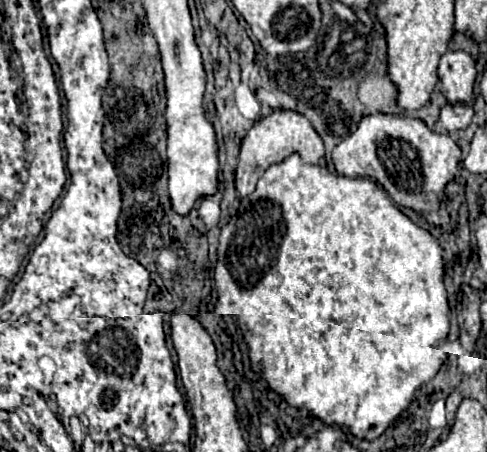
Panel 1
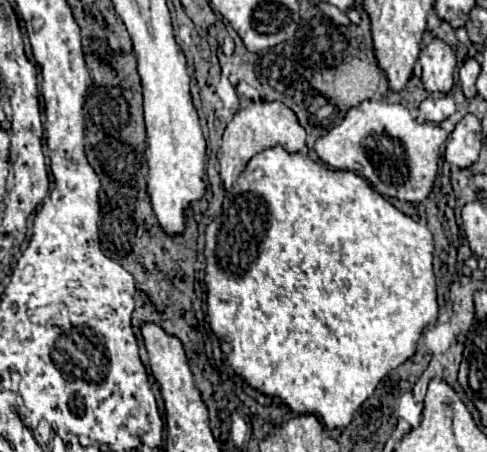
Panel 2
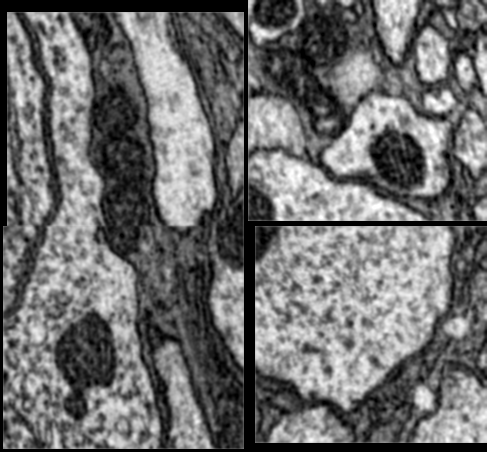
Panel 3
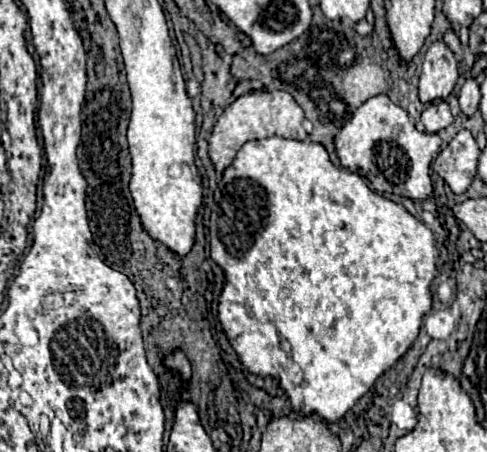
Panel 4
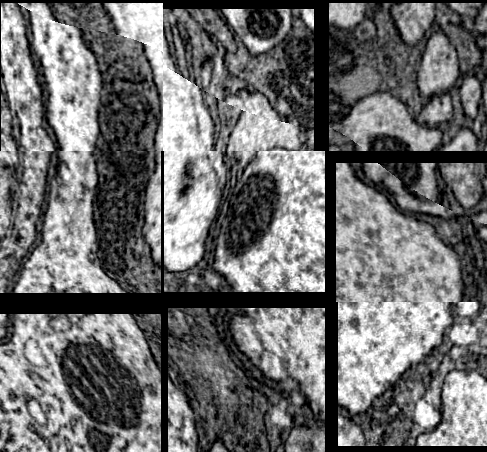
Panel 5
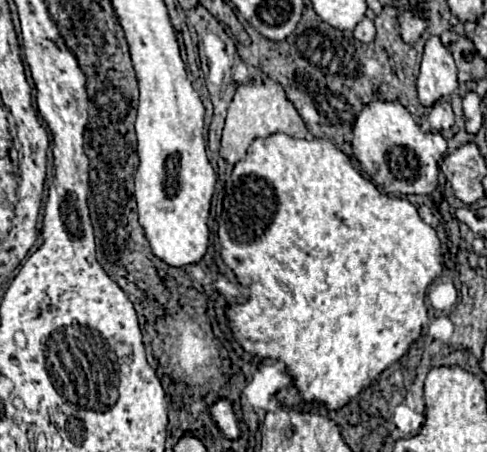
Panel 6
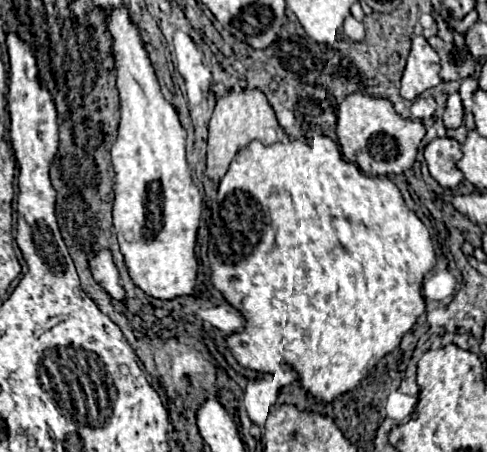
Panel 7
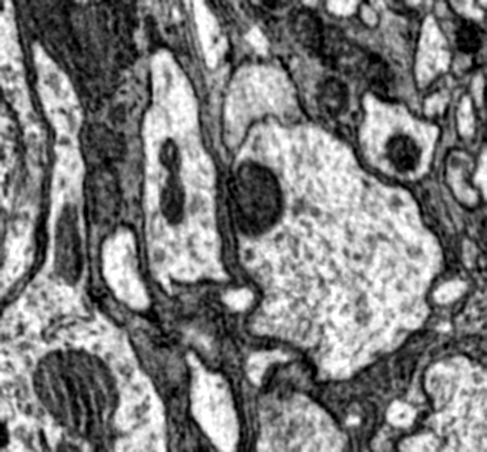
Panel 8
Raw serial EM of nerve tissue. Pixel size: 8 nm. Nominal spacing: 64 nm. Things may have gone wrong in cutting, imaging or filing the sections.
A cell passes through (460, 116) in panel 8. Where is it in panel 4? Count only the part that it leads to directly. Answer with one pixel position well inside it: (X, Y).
(470, 94)

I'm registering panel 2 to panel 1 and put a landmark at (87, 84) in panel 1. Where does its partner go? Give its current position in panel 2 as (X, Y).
(67, 86)

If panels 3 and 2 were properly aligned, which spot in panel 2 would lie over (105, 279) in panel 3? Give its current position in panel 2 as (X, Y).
(95, 287)

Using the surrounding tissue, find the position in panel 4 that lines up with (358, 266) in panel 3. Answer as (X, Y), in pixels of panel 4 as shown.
(344, 260)

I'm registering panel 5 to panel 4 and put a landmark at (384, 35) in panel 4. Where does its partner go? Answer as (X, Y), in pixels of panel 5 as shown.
(381, 33)

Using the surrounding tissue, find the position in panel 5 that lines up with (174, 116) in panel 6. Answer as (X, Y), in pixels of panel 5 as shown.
(184, 133)

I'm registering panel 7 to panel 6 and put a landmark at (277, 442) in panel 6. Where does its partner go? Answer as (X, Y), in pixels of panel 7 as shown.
(279, 445)

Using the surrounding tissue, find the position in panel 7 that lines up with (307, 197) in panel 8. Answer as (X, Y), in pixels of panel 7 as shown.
(292, 214)

